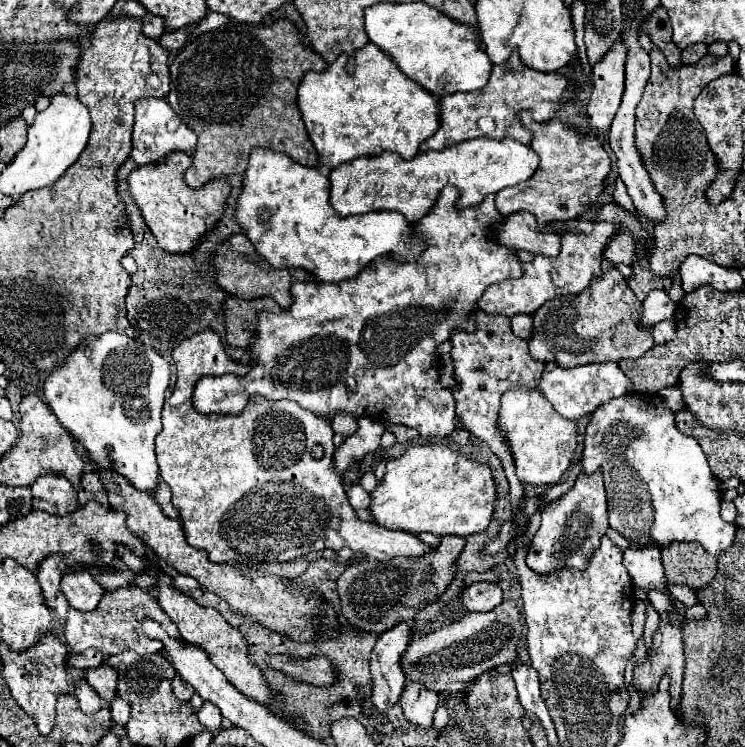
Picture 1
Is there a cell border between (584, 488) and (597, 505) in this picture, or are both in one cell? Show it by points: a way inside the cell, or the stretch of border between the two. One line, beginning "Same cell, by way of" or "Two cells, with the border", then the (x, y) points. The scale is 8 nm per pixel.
Same cell, by way of (598, 499)

